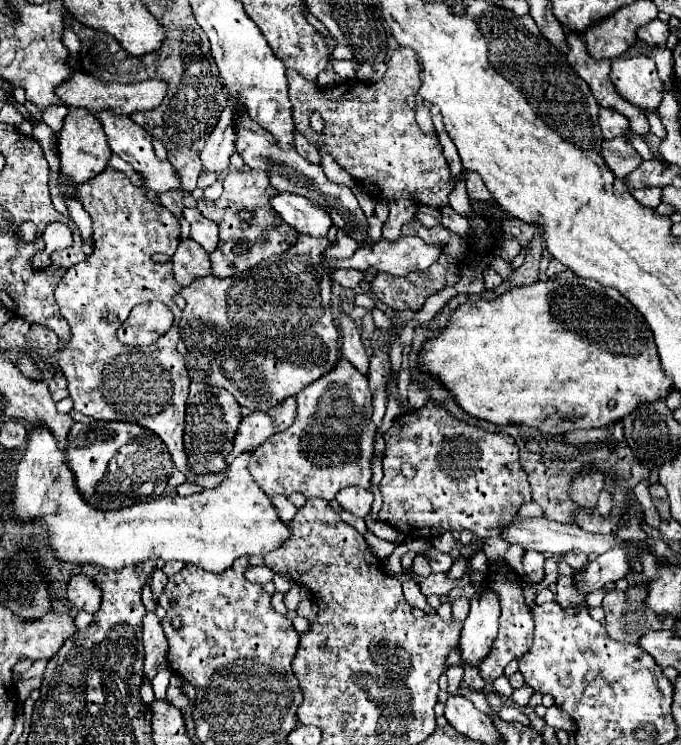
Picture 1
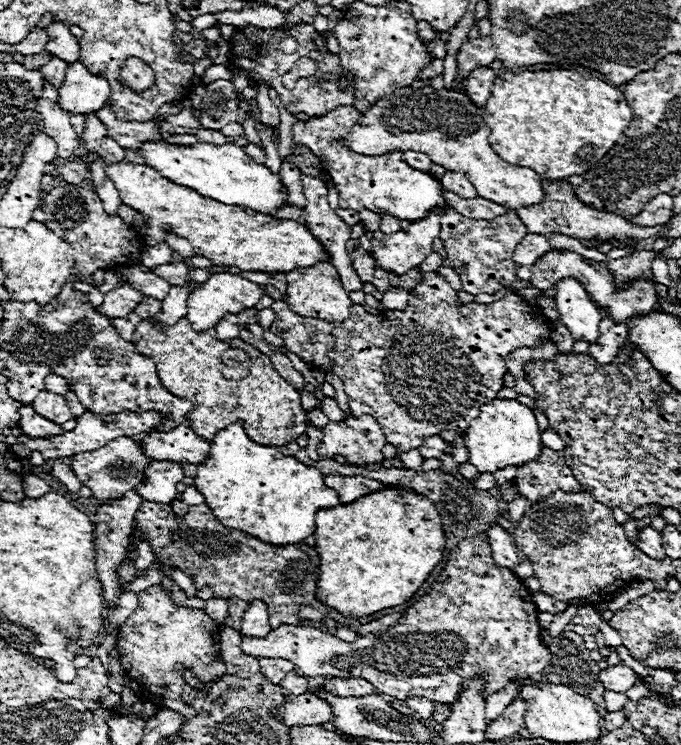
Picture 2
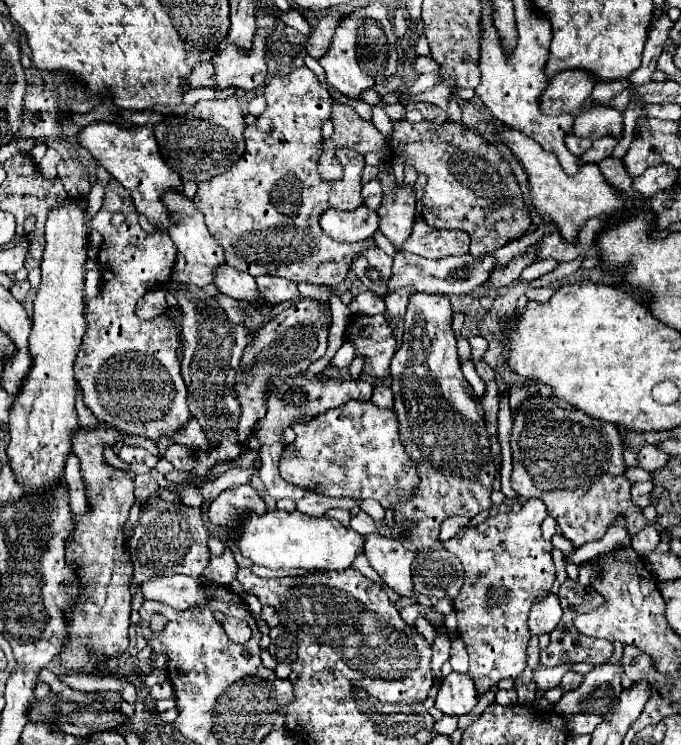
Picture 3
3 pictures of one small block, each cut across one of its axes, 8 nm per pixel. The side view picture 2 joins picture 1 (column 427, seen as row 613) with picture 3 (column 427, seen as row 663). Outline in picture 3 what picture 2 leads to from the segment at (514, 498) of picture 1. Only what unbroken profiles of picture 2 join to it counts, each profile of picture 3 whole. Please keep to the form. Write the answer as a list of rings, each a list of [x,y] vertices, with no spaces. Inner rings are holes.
[[[414,292],[404,316],[402,344],[392,358],[390,370],[400,440],[420,476],[416,492],[396,504],[394,522],[398,526],[410,522],[404,540],[416,552],[436,546],[440,524],[446,518],[472,518],[490,508],[492,482],[496,478],[484,410],[480,400],[474,398],[472,386],[462,376],[456,338],[448,324],[452,324],[452,304],[448,296]]]

